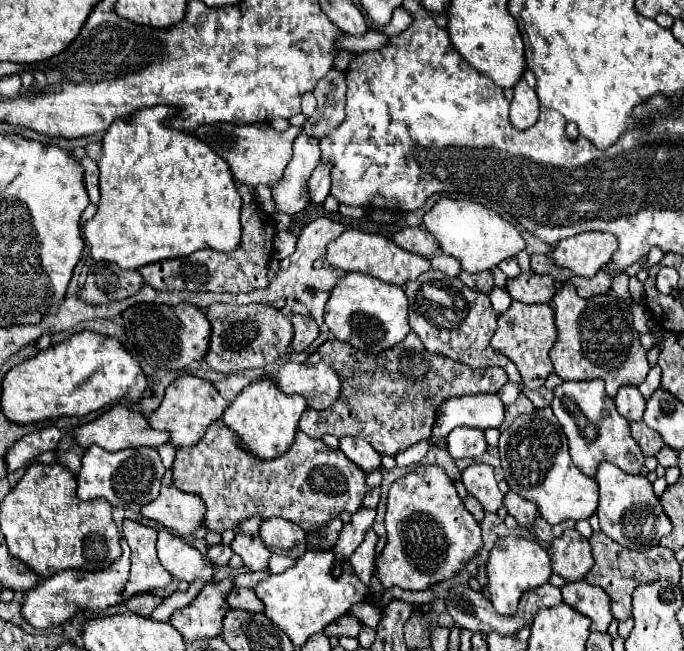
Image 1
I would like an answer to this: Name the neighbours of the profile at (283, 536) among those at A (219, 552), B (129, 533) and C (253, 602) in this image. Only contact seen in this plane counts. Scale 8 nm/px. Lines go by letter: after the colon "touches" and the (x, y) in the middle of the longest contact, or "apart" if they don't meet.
A: apart
B: apart
C: apart

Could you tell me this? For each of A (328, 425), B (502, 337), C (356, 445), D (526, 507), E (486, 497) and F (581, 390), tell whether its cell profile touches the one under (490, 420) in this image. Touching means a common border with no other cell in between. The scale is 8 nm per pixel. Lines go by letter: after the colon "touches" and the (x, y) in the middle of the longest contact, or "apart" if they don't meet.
A: touches (454, 397)
B: apart
C: apart
D: apart
E: apart
F: apart

